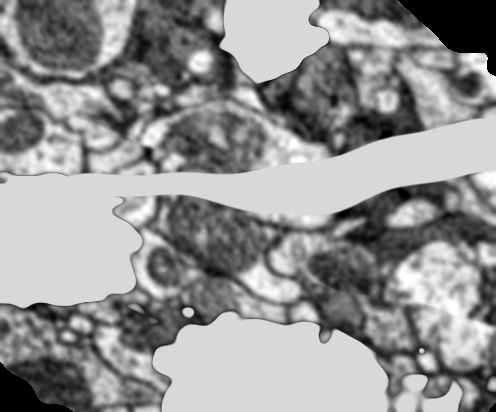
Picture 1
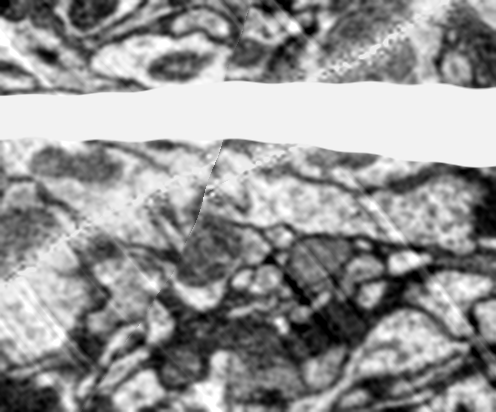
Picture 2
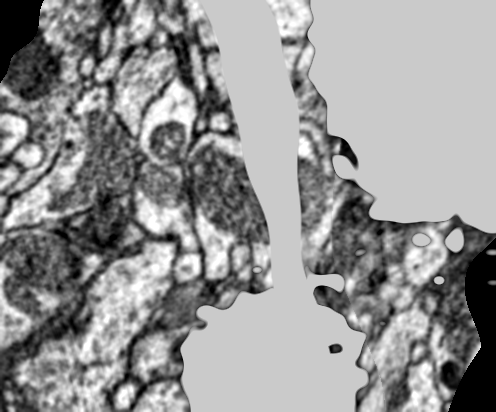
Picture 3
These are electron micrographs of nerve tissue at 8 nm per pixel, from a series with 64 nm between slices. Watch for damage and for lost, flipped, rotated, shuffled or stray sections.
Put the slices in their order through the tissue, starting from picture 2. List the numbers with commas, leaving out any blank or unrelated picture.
2, 3, 1

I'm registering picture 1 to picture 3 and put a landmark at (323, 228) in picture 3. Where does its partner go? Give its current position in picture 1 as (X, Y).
(256, 121)

